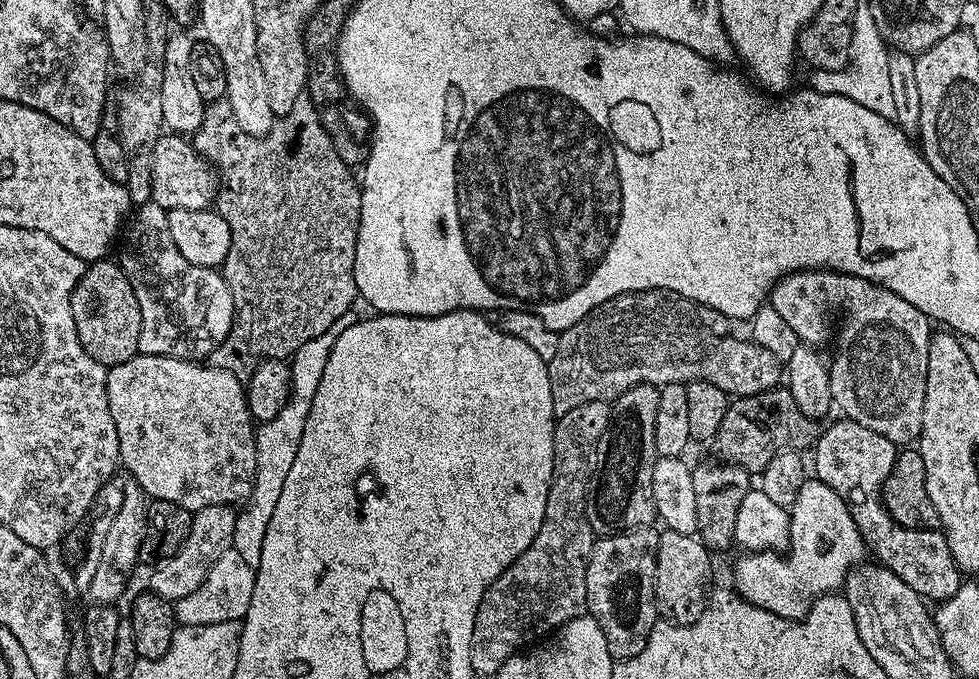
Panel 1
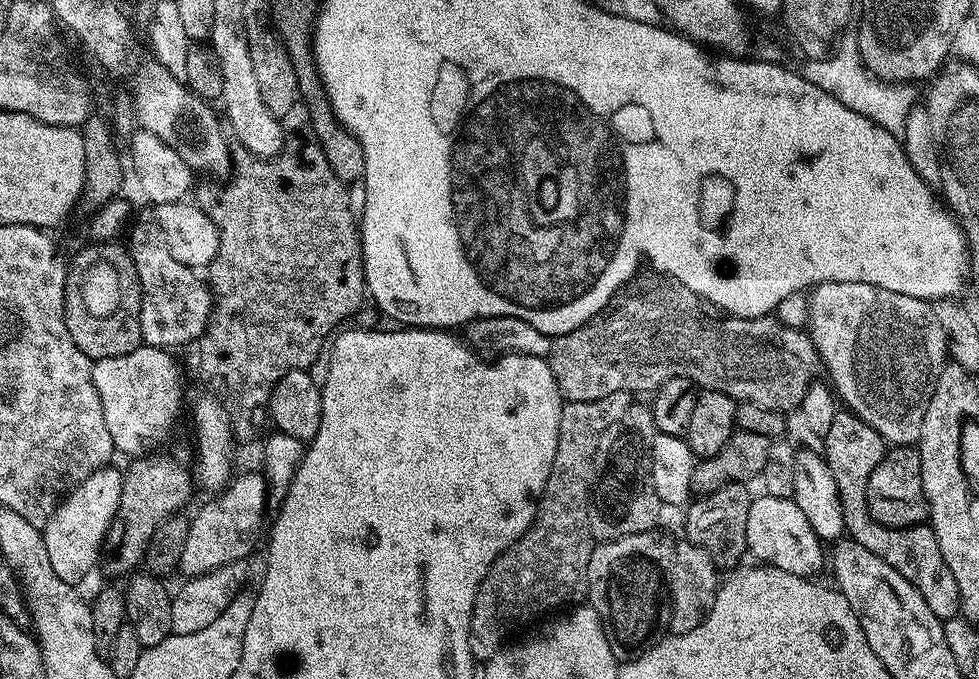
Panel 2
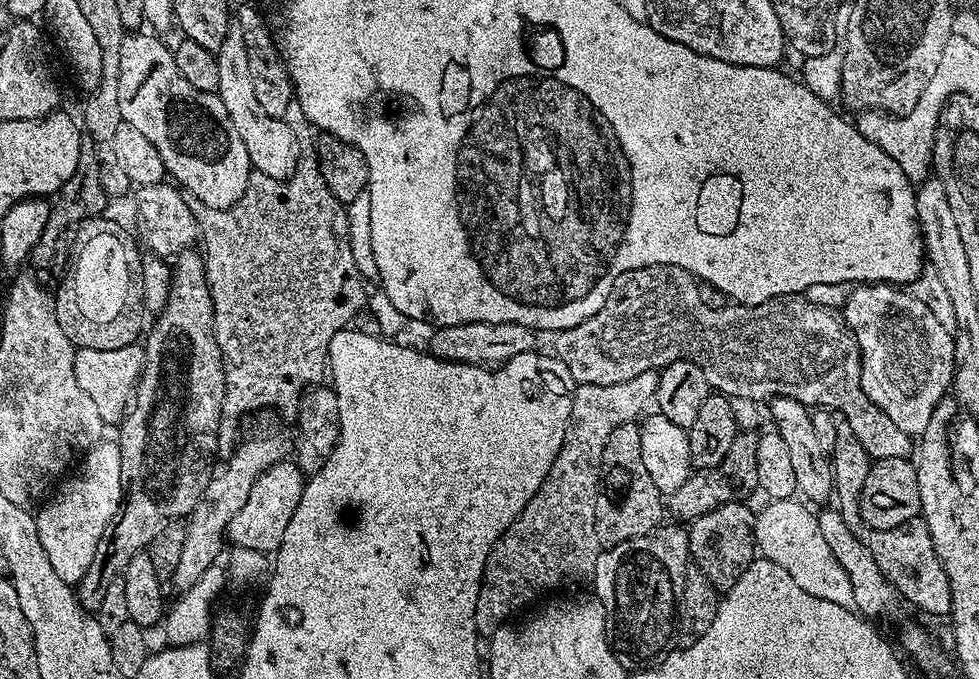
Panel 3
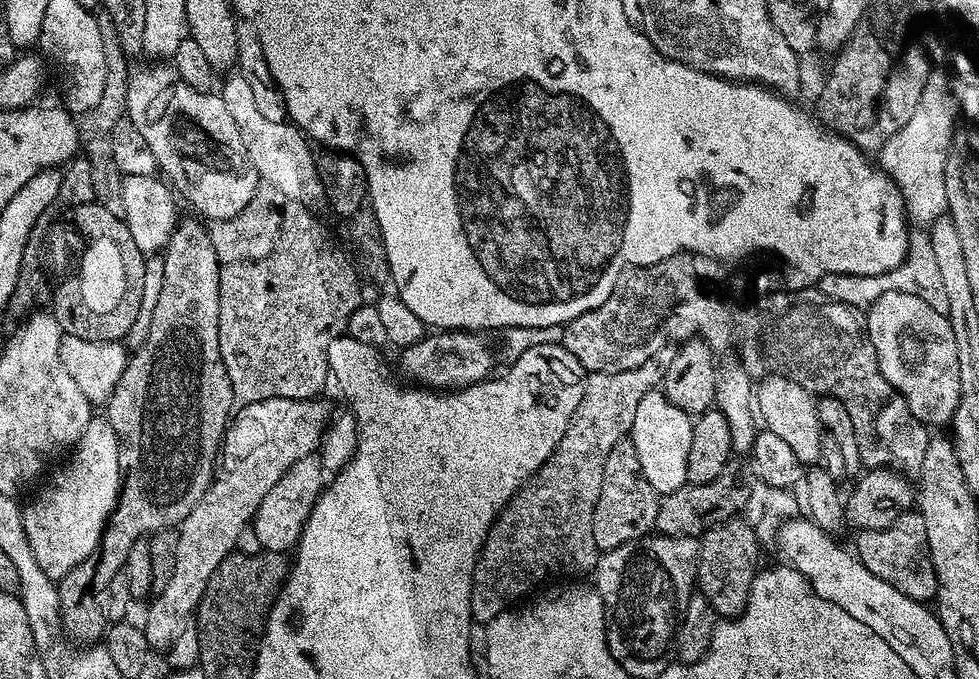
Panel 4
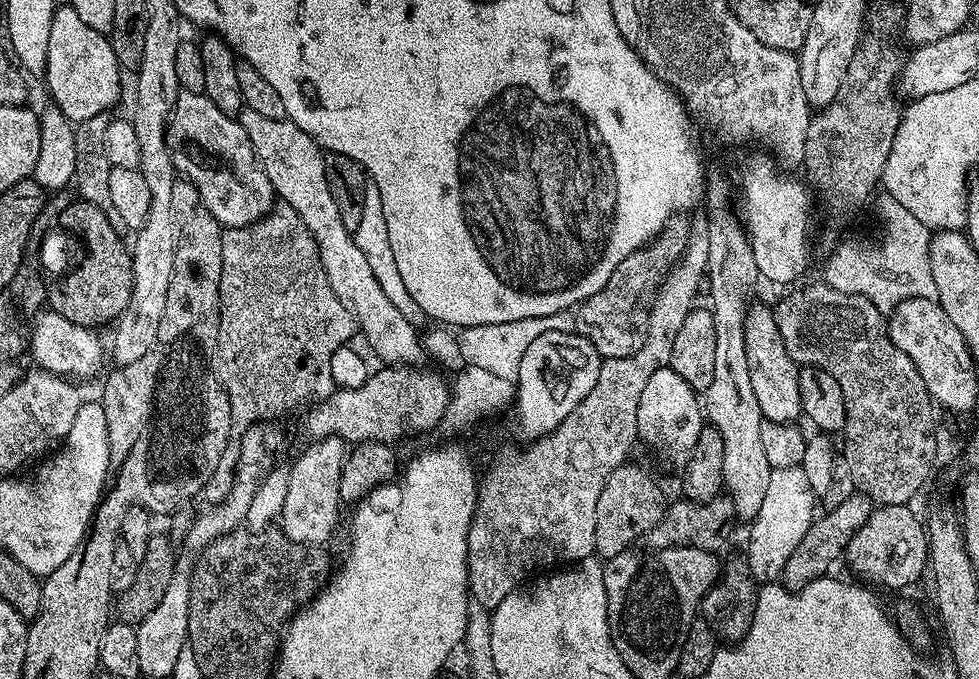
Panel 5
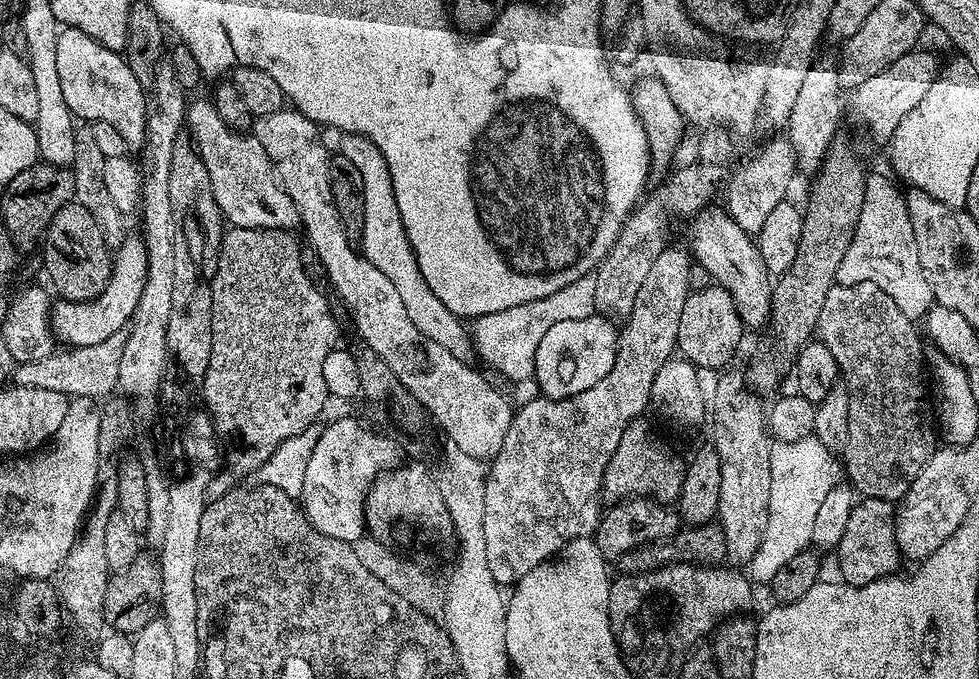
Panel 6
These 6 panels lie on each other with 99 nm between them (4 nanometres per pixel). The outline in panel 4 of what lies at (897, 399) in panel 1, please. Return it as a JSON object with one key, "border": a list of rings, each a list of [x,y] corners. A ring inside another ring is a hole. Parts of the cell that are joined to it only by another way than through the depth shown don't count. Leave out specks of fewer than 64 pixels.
{"border":[[[887,292],[866,309],[866,335],[880,373],[900,393],[908,415],[925,426],[947,425],[959,400],[957,347],[947,315],[913,292]]]}

